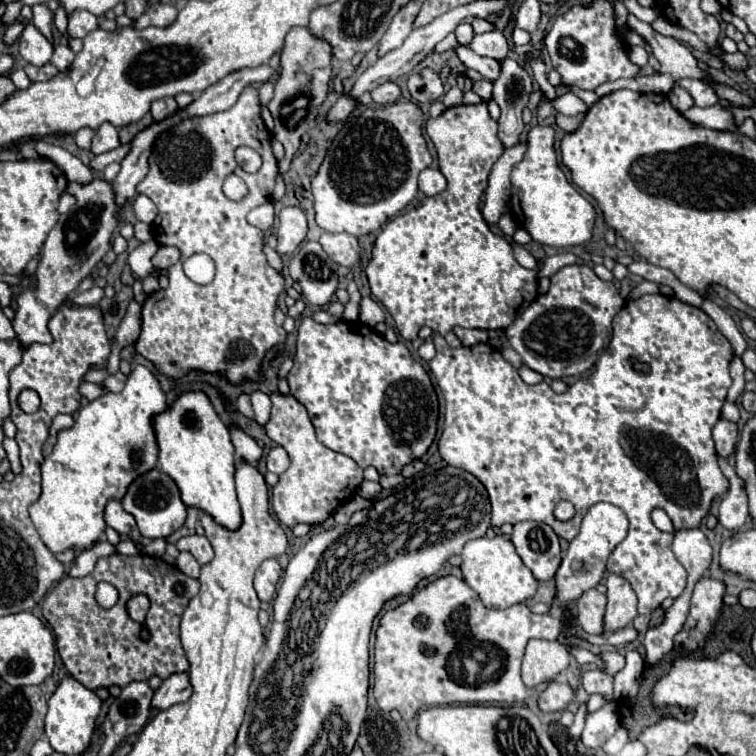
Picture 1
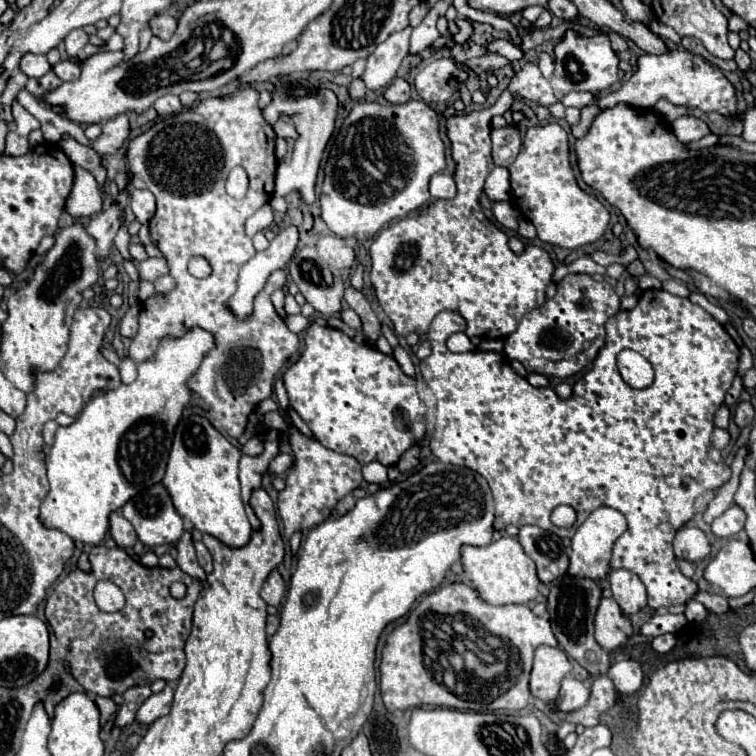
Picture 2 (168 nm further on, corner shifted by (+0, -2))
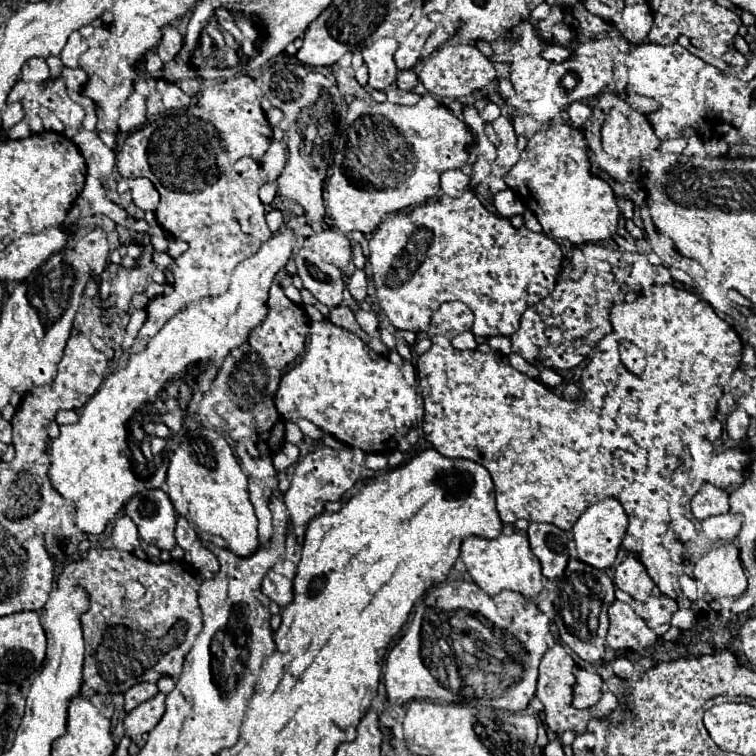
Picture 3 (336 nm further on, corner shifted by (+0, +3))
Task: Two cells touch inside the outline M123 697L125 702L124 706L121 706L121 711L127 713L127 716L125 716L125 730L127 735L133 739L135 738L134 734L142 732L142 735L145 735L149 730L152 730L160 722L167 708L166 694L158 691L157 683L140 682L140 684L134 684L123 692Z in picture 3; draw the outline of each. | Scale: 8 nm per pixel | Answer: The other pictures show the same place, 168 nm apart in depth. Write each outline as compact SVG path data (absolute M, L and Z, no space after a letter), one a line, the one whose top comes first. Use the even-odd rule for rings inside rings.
M140 682L140 684L134 684L123 692L124 706L121 706L121 711L130 712L140 704L145 702L148 698L155 696L159 692L157 683L152 682Z
M157 692L155 696L148 698L145 702L141 702L134 708L127 712L125 716L125 730L127 735L135 738L134 734L147 734L152 730L166 711L166 694L164 692Z

